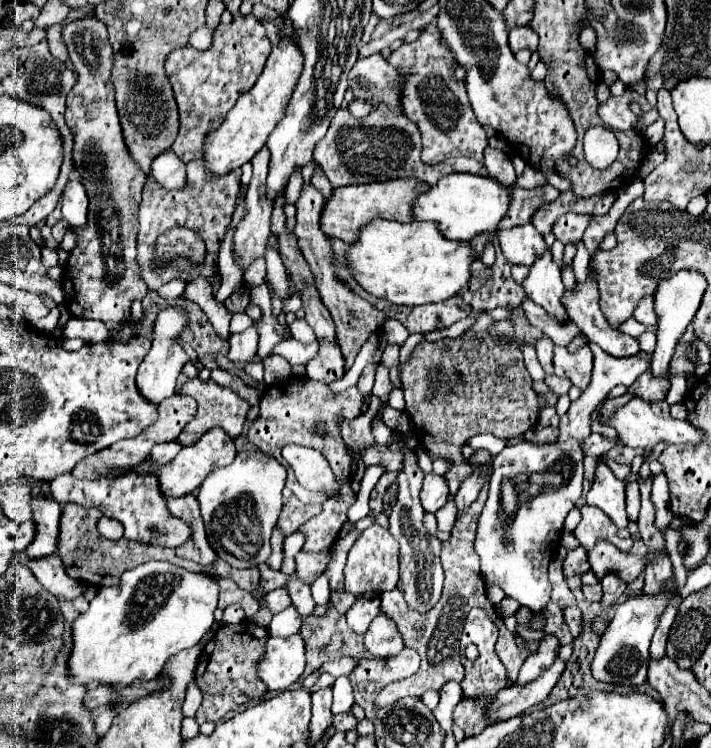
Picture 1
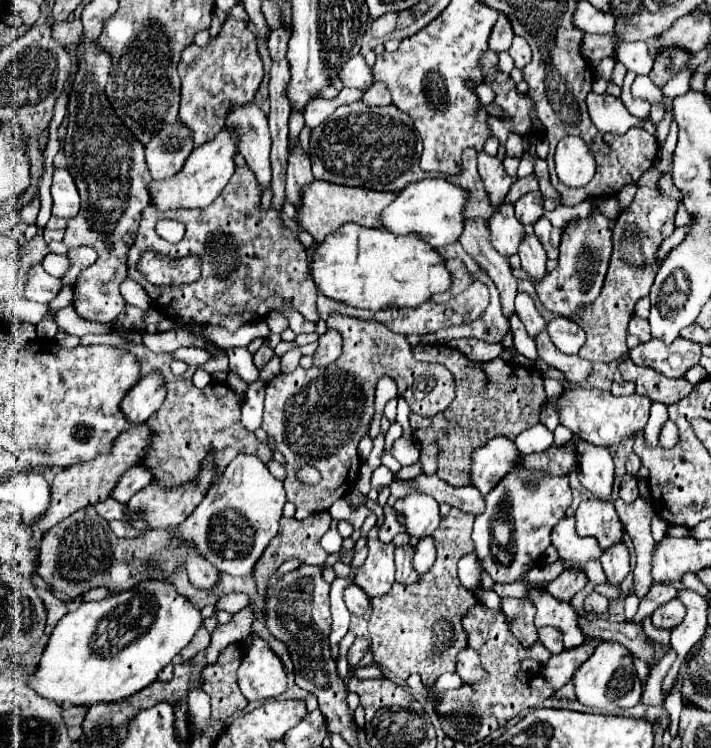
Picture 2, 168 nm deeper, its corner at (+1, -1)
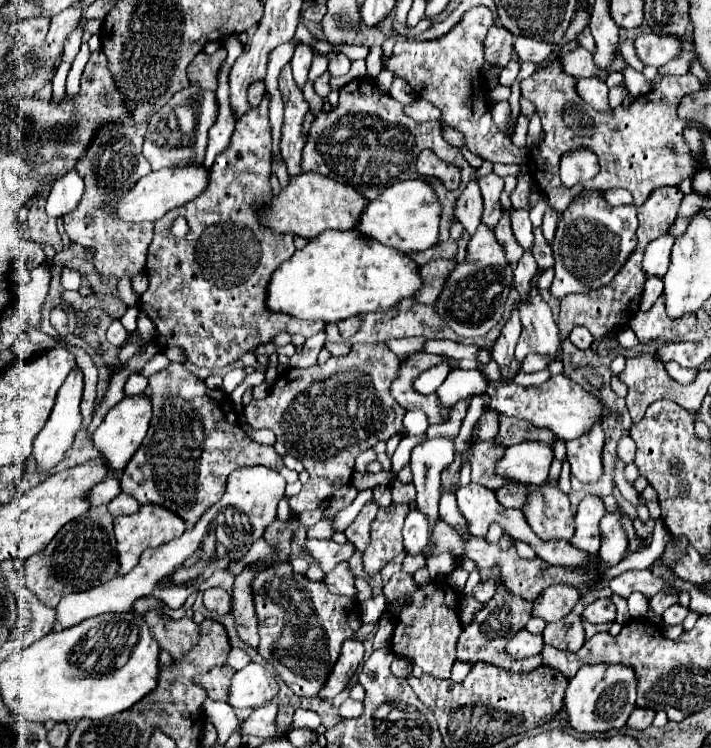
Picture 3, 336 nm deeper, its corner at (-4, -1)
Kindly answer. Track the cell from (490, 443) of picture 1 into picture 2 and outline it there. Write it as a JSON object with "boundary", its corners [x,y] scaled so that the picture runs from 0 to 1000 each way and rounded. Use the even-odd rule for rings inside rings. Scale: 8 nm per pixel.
{"boundary":[[[755,567],[730,580],[724,586],[724,594],[736,604],[767,604],[778,596],[778,580],[764,567]]]}

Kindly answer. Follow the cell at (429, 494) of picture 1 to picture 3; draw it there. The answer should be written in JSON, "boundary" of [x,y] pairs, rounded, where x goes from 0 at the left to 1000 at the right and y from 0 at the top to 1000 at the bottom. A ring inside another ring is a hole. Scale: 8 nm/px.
{"boundary":[[[579,679],[571,690],[565,714],[568,714],[568,735],[574,741],[591,741],[594,733],[602,727],[602,717],[605,717],[602,690],[596,684]]]}

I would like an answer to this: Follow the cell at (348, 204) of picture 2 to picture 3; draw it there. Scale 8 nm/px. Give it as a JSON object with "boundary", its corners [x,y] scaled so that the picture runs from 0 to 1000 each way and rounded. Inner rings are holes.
{"boundary":[[[428,230],[419,238],[408,238],[408,246],[385,262],[380,278],[374,281],[368,299],[380,302],[385,310],[414,310],[425,318],[447,318],[456,307],[498,307],[515,278],[518,267],[501,257],[495,249],[459,238],[453,233]]]}

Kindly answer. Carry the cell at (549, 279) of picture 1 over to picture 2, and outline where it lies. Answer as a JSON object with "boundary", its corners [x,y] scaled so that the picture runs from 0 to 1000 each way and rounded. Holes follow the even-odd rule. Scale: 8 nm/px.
{"boundary":[[[750,313],[738,316],[727,340],[733,342],[733,358],[741,366],[747,366],[750,372],[764,372],[767,369],[769,342],[767,342],[767,334],[764,334],[755,316],[750,316]]]}

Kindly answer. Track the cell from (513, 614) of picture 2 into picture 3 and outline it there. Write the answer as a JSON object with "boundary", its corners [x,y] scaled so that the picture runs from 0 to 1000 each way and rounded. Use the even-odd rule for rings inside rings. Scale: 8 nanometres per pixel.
{"boundary":[[[706,783],[700,786],[698,797],[669,821],[667,832],[653,840],[653,845],[644,853],[644,885],[689,885],[695,890],[706,890],[712,896],[726,896],[726,900],[747,898],[762,889],[762,876],[755,874],[737,882],[726,884],[712,874],[712,858],[717,850],[740,837],[740,832],[748,826],[748,805],[723,799],[720,794],[712,794]]]}

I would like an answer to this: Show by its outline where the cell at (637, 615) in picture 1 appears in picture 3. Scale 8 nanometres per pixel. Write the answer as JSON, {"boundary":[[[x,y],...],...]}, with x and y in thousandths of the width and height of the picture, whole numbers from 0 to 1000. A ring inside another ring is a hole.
{"boundary":[[[824,888],[813,896],[807,906],[799,909],[793,947],[799,952],[799,965],[813,979],[852,979],[869,976],[880,968],[886,952],[895,947],[895,917],[897,909],[892,896],[878,888]]]}

